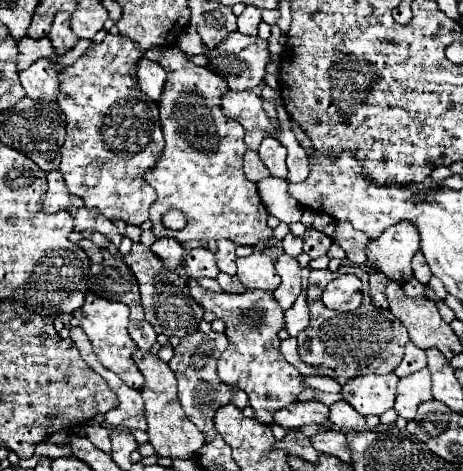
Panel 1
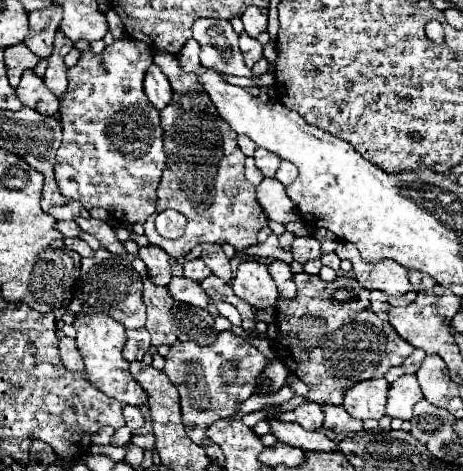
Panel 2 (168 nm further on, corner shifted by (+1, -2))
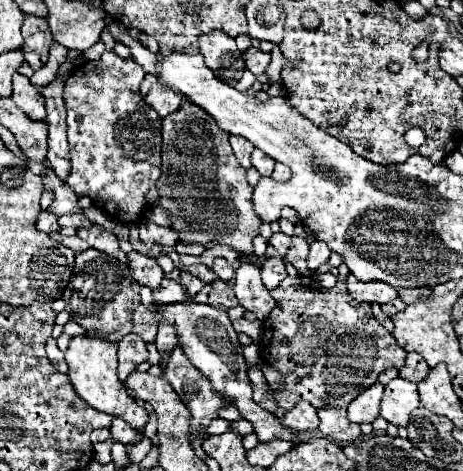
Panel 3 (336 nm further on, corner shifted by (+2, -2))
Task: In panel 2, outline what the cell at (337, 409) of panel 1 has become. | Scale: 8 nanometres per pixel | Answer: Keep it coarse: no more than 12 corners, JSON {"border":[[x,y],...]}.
{"border":[[322,405],[324,427],[336,433],[358,433],[362,421],[342,405]]}

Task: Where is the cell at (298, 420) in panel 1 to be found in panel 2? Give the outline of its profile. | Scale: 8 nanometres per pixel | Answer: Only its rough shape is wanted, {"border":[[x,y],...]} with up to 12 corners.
{"border":[[304,401],[278,419],[318,431],[324,423],[322,405]]}

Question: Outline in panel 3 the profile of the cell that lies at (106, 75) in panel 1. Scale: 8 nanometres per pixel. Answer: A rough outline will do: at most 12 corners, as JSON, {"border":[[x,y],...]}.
{"border":[[113,51],[65,83],[71,175],[117,223],[159,199],[161,117]]}

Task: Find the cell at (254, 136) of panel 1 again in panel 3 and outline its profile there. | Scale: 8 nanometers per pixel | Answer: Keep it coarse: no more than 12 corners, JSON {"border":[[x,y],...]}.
{"border":[[229,137],[239,165],[249,169],[255,147],[243,137]]}

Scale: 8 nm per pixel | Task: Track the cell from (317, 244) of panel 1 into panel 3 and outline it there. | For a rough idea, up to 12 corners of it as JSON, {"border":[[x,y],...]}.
{"border":[[301,237],[291,239],[287,261],[307,259],[309,245]]}

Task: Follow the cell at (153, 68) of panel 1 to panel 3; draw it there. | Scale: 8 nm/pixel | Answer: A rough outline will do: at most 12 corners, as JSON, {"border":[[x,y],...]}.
{"border":[[145,75],[141,97],[161,117],[175,113],[183,97]]}

